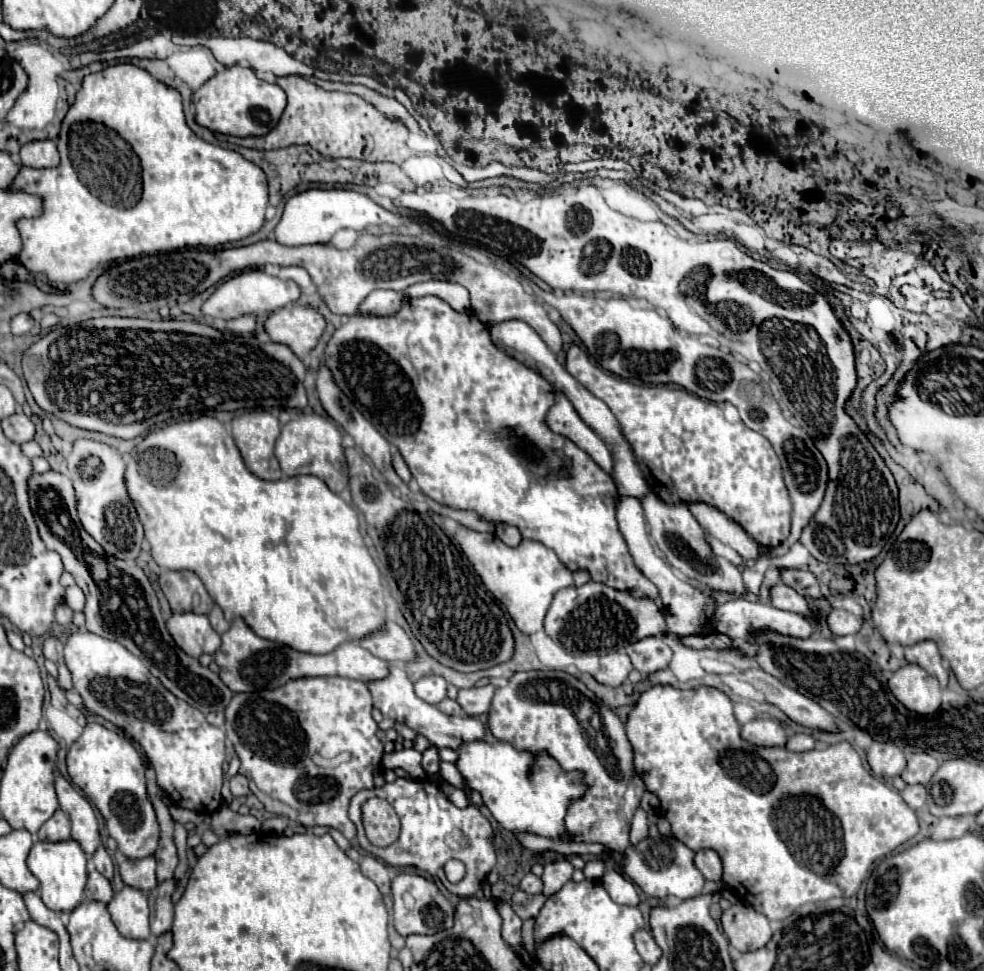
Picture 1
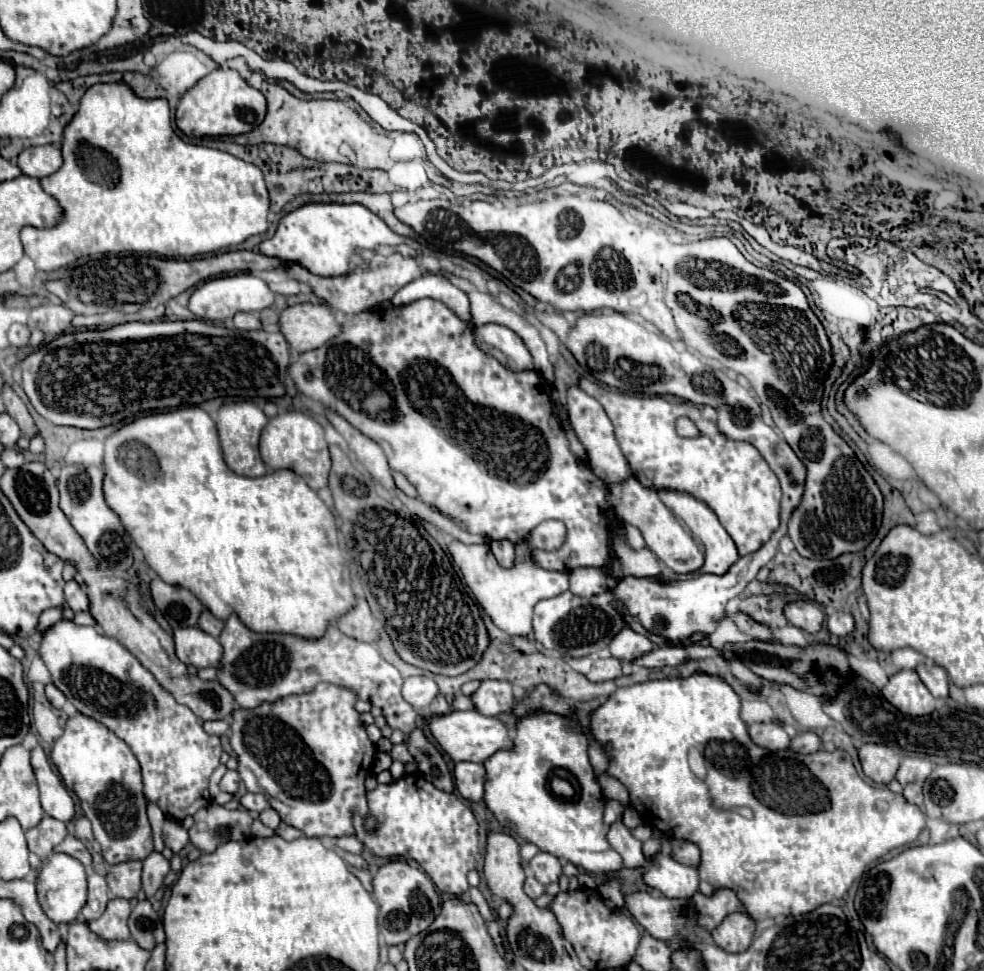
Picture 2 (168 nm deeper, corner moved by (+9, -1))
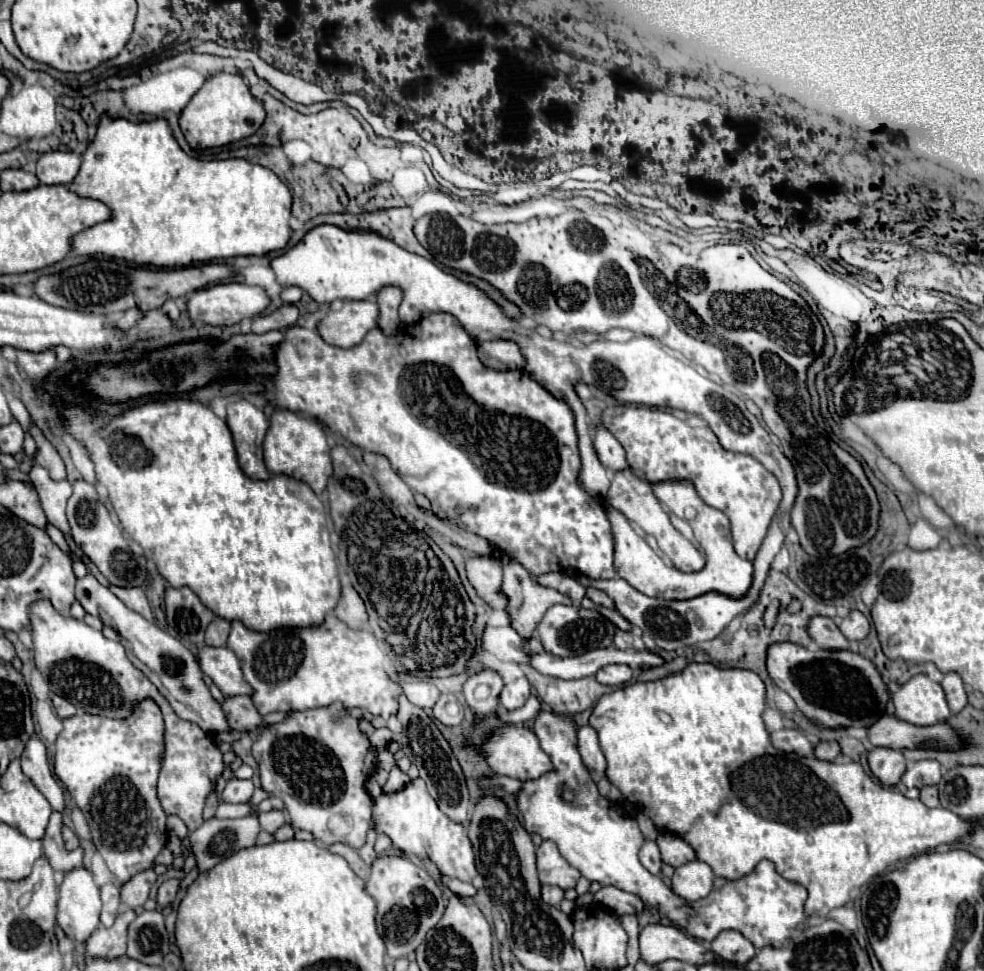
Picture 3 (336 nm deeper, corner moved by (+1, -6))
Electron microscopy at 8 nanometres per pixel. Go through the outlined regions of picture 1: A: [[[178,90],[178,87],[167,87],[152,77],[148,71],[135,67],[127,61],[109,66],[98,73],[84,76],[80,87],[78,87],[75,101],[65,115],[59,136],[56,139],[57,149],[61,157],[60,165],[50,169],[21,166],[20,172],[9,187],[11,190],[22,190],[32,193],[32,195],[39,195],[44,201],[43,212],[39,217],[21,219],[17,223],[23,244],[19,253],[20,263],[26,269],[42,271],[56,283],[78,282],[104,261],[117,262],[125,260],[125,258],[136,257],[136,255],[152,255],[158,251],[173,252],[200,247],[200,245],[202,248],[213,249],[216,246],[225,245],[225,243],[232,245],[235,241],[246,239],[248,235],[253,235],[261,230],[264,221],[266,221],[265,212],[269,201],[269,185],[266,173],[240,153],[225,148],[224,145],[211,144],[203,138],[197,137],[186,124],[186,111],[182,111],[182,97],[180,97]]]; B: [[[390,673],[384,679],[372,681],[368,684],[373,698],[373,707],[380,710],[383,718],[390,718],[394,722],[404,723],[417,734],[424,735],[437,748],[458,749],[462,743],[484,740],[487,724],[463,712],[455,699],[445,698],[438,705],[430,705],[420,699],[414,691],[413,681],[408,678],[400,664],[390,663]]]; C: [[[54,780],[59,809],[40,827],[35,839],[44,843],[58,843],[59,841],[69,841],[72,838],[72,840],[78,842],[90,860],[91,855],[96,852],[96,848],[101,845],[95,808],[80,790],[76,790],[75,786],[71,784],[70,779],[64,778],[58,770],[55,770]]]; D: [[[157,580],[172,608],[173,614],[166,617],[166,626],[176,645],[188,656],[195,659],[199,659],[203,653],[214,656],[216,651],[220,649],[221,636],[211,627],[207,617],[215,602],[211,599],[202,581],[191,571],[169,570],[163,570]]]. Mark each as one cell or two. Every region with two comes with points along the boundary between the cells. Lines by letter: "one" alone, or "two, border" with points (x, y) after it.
A: one
B: two, border (435, 705), (441, 712), (447, 714), (458, 715), (463, 713)
C: two, border (59, 808), (67, 814), (70, 822), (71, 837)
D: two, border (173, 613), (189, 611), (207, 615)

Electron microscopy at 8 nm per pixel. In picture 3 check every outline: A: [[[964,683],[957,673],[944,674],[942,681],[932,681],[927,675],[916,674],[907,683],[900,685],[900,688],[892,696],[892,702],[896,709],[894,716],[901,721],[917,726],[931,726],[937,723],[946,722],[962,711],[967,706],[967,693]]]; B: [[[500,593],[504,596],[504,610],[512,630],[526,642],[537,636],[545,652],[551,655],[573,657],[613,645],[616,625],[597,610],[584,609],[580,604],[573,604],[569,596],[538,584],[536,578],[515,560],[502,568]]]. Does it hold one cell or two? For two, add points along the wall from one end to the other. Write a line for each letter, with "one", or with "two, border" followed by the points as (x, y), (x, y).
A: two, border (940, 682), (947, 706), (953, 714)
B: two, border (572, 604), (553, 604), (544, 613), (537, 625), (535, 629), (536, 635)

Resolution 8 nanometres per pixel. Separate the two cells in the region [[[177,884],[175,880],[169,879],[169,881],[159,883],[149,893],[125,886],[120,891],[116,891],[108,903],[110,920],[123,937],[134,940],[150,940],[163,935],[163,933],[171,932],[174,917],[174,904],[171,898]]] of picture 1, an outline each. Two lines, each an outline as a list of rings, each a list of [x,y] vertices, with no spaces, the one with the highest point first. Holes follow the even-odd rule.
[[[173,879],[159,883],[149,891],[147,900],[150,908],[149,925],[152,938],[169,933],[173,927],[174,904],[171,901],[177,886]]]
[[[125,886],[116,891],[108,903],[110,920],[123,937],[134,940],[152,939],[147,896],[145,891]]]

